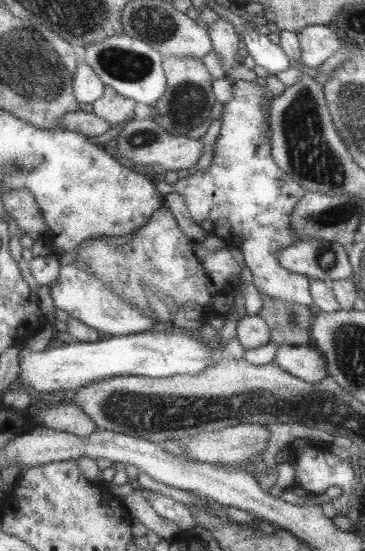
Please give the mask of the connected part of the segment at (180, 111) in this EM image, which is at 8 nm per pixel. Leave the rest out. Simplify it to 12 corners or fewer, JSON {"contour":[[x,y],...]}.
{"contour":[[162,59],[165,92],[151,120],[185,136],[209,116],[212,78],[201,59]]}

